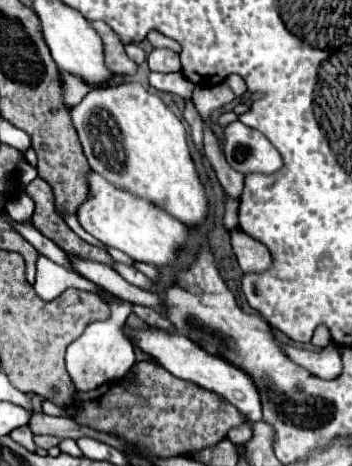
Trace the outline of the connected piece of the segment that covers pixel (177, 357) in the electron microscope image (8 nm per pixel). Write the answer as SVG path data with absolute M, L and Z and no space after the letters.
M146 328L146 330L124 330L124 336L132 344L136 344L144 354L154 358L172 376L192 382L208 392L214 392L222 402L232 404L246 422L254 424L260 420L260 398L256 394L256 386L252 386L252 378L248 378L244 372L236 370L236 366L226 366L226 362L220 362L218 358L204 354L204 350L200 350L200 346L196 346L192 340L188 340L176 332Z

